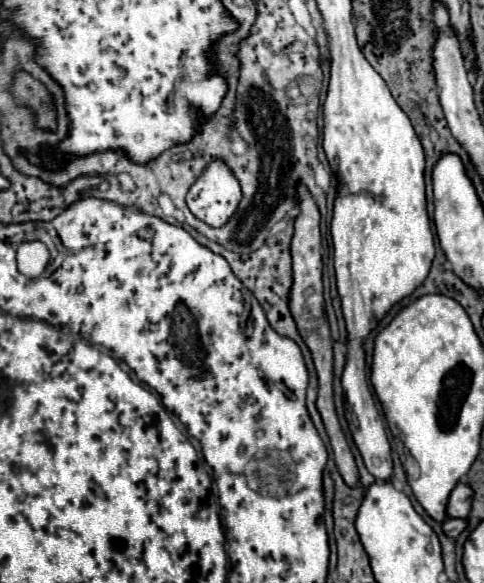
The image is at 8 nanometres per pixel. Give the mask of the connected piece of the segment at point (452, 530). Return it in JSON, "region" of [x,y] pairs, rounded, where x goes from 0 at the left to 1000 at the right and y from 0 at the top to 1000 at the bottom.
{"region":[[[924,890],[915,897],[915,911],[924,921],[948,921],[965,904],[965,894],[961,890]]]}

